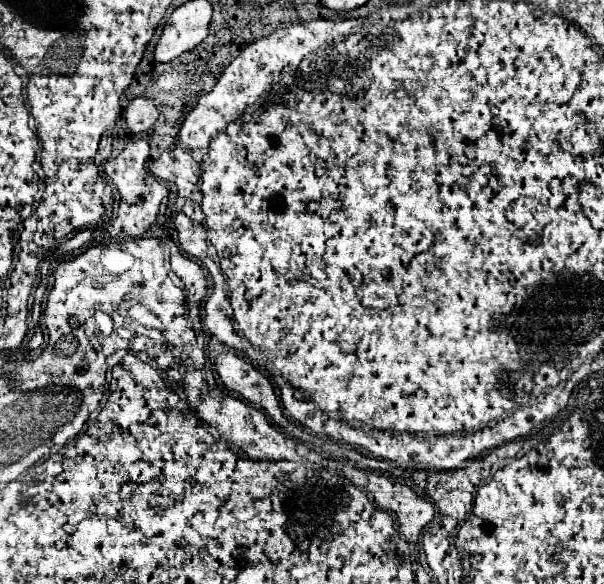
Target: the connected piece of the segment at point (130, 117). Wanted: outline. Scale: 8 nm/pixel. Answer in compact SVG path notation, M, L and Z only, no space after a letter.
M134 98L124 110L124 118L130 132L146 132L158 118L158 110L150 98Z

